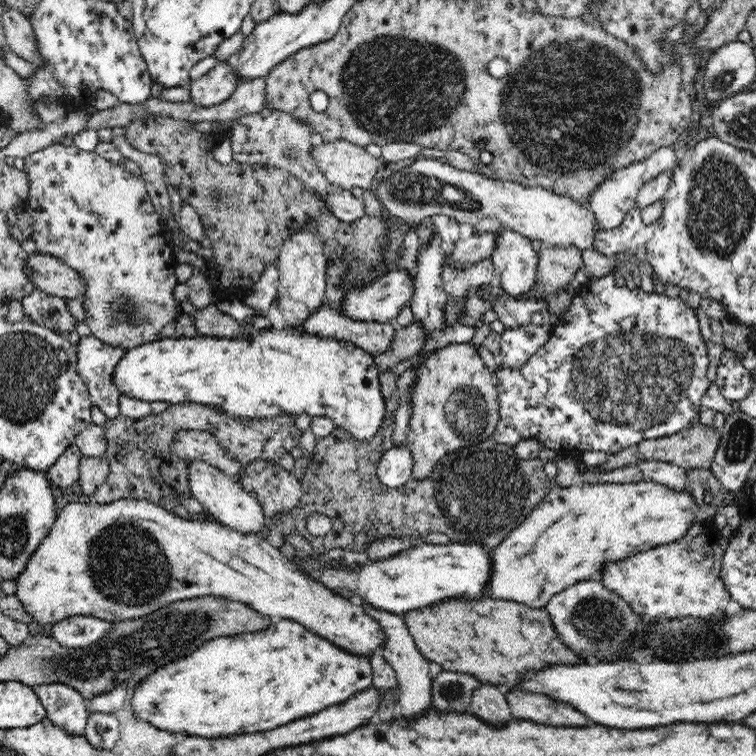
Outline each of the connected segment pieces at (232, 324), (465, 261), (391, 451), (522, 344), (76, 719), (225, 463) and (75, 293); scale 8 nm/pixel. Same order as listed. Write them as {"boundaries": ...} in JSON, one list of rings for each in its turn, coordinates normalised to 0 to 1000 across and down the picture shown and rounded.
{"boundaries":[[[[288,402],[275,403],[269,410],[257,410],[259,433],[270,446],[312,447],[320,446],[319,427],[296,414]]],[[[640,307],[627,310],[622,315],[606,316],[590,341],[590,352],[606,358],[649,341],[653,316],[652,308]]],[[[538,583],[511,594],[499,616],[501,636],[516,646],[530,646],[544,639],[548,604]]],[[[704,427],[698,431],[688,431],[688,434],[669,434],[663,442],[661,467],[656,472],[663,487],[673,487],[675,489],[688,489],[712,460],[714,460],[725,448],[726,439],[731,430],[722,427],[718,433]]],[[[58,905],[44,910],[60,939],[60,950],[95,974],[112,974],[116,955],[115,926],[85,905]]],[[[249,569],[235,571],[230,599],[241,606],[266,608],[292,622],[300,631],[315,635],[323,623],[323,612],[310,607],[307,599],[291,587],[280,570]]],[[[49,331],[33,345],[37,369],[48,382],[83,396],[108,394],[114,373],[78,341]]]]}

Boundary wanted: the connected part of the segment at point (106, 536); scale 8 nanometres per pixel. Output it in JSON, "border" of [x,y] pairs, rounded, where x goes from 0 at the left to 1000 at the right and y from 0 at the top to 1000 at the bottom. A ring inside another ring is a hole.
{"border":[[[159,660],[149,661],[143,667],[135,667],[120,663],[118,665],[106,664],[85,664],[83,673],[73,685],[71,693],[66,700],[63,709],[53,718],[53,722],[45,729],[40,737],[38,745],[24,765],[22,784],[24,791],[29,795],[33,806],[44,815],[45,821],[58,825],[77,824],[77,820],[85,820],[90,815],[127,815],[134,820],[143,820],[152,827],[160,825],[163,821],[172,821],[197,815],[206,811],[214,804],[222,803],[224,799],[233,798],[239,794],[262,791],[270,787],[294,787],[304,792],[320,795],[351,815],[369,816],[399,825],[405,832],[422,840],[425,844],[434,847],[447,858],[463,864],[476,870],[489,872],[495,865],[503,864],[503,858],[508,858],[512,852],[509,832],[492,816],[484,811],[479,799],[472,795],[460,794],[438,780],[434,780],[425,770],[413,767],[403,757],[399,757],[386,741],[376,735],[369,725],[365,725],[339,706],[323,706],[308,698],[296,696],[286,689],[263,689],[249,687],[247,689],[235,684],[231,677],[226,677],[214,672],[206,665],[193,660]]]}

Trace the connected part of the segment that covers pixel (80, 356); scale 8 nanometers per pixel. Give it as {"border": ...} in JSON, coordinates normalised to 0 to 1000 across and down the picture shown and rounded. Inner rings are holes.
{"border":[[[107,444],[102,454],[98,455],[102,468],[102,493],[108,505],[118,516],[119,526],[124,538],[130,538],[140,554],[155,553],[160,550],[157,524],[160,522],[151,511],[147,497],[155,480],[155,476],[165,467],[167,463],[143,458],[126,444]]]}

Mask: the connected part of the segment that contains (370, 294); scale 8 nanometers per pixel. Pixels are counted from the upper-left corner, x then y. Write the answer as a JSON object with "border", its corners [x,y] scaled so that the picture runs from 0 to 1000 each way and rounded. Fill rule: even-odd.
{"border":[[[516,357],[501,365],[500,370],[479,382],[463,384],[458,389],[455,402],[448,406],[452,415],[460,415],[466,422],[476,425],[497,425],[501,427],[521,427],[524,418],[544,402],[548,389],[549,368],[537,357]]]}

